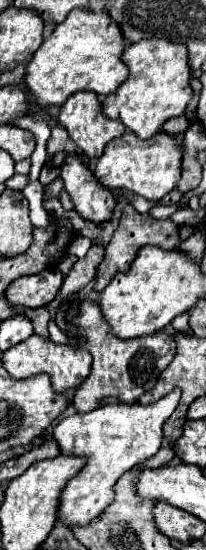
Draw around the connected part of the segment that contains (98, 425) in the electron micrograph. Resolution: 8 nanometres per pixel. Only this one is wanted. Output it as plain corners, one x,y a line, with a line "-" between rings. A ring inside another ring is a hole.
173,390
167,396
163,396
159,402
153,402
149,406
105,404
87,414
67,416
55,426
53,438
59,444
61,454
85,458
85,466
61,490
59,510
57,510
59,522
63,522
67,528
85,526
91,520
95,520
113,502
115,496
113,484
117,484
117,480
127,470
131,470
133,466
141,464
143,460
159,452
163,442
161,436
163,422
177,408
179,396
181,392

